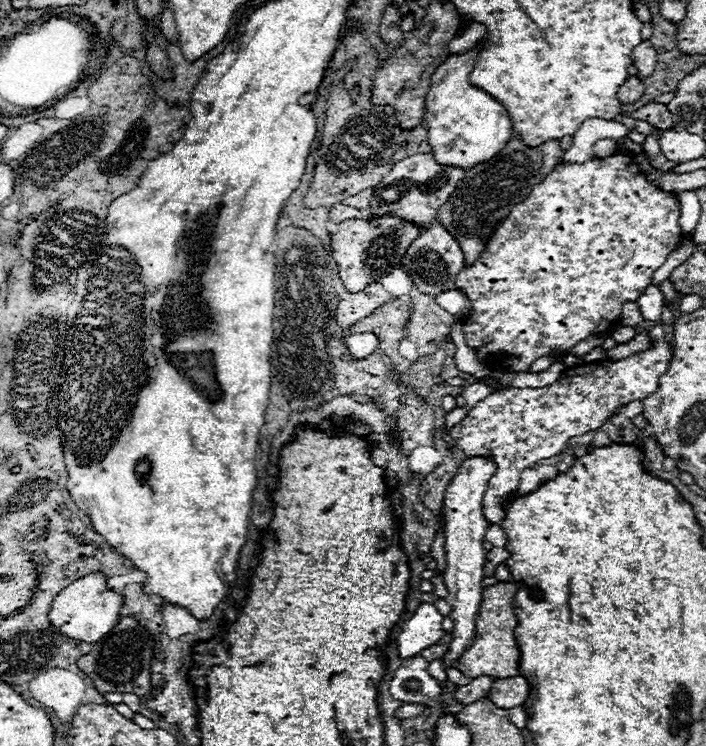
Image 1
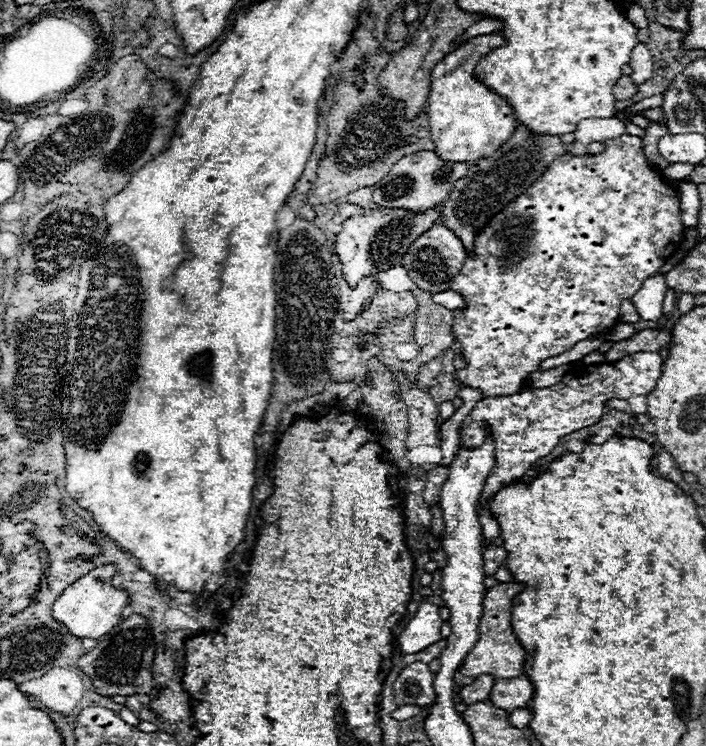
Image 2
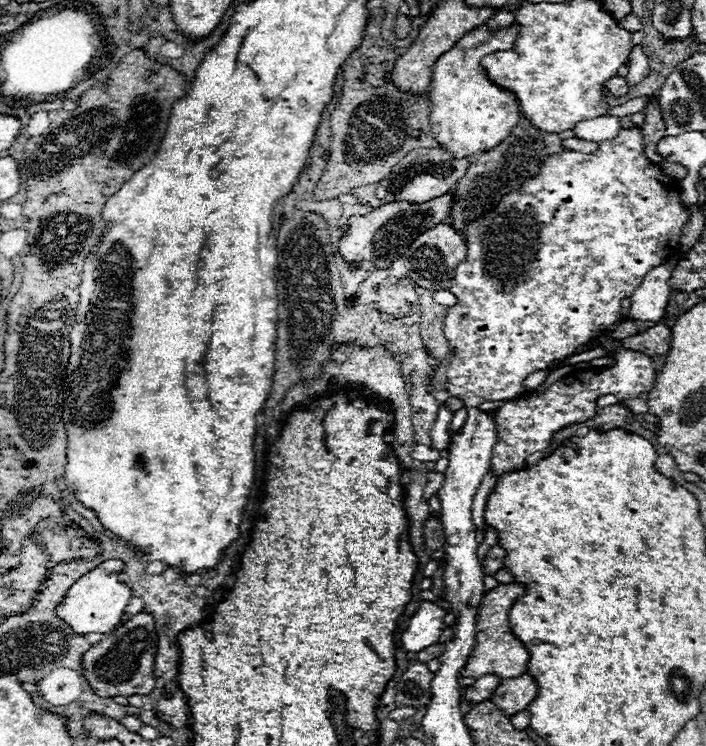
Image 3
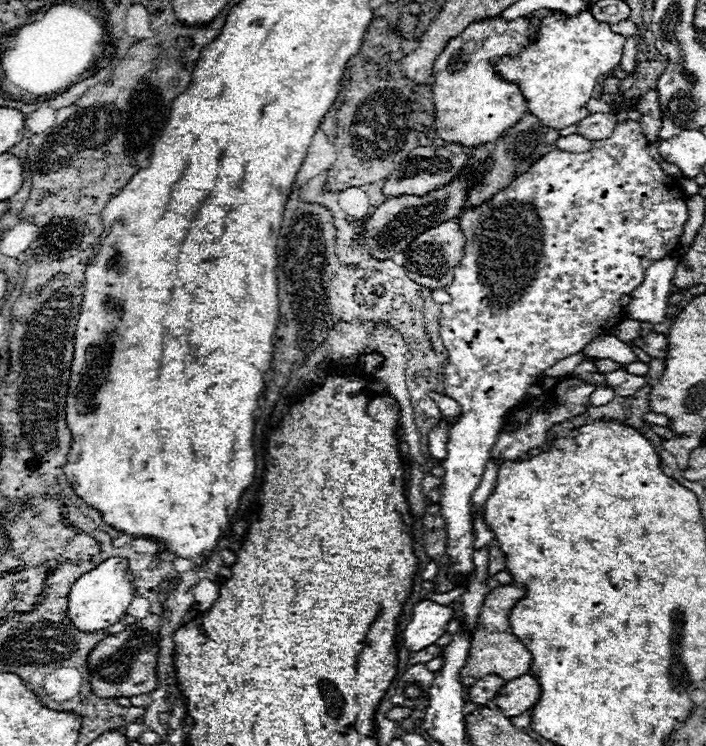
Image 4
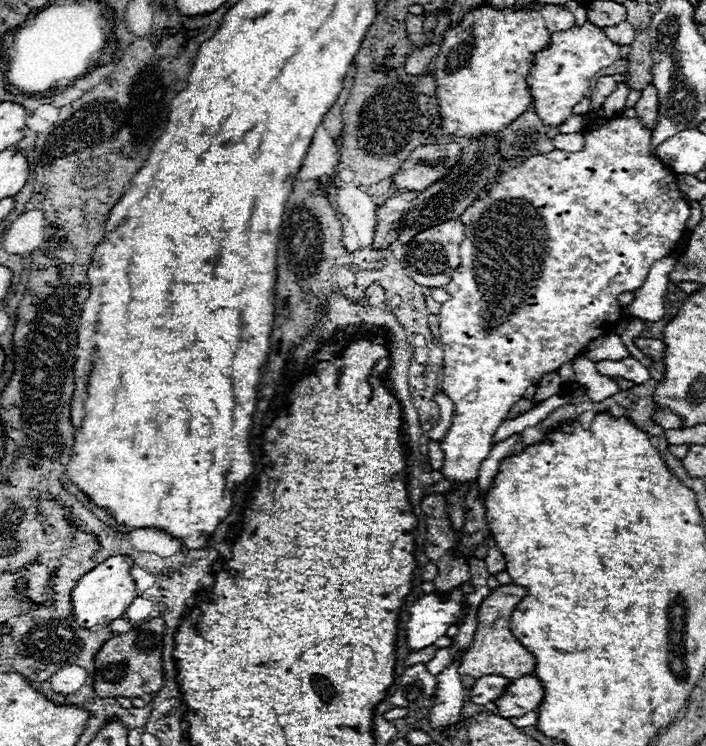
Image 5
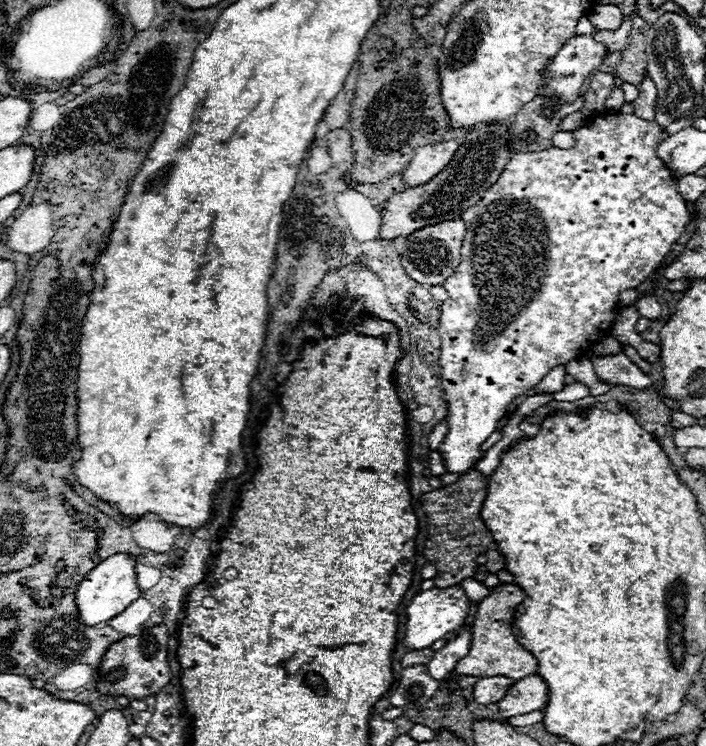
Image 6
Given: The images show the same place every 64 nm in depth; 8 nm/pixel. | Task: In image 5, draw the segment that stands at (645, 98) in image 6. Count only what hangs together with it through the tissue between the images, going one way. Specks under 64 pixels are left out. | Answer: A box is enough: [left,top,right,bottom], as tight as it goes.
[634,84,658,130]

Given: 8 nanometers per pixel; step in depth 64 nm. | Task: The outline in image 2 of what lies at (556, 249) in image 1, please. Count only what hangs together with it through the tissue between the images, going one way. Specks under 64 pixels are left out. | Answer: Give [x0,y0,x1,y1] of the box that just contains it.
[450,134,684,396]

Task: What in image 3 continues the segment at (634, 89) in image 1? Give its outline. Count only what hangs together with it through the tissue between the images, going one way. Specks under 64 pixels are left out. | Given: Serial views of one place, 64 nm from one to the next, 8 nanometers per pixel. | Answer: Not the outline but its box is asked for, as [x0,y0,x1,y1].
[608,76,630,98]

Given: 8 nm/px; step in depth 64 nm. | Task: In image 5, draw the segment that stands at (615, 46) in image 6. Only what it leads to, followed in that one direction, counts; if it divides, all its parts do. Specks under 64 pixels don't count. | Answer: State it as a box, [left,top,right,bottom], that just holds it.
[606,22,634,44]

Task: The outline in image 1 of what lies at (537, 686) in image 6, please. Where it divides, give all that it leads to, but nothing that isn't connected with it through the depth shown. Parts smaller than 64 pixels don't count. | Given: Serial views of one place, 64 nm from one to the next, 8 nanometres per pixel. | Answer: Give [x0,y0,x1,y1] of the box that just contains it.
[488,676,530,710]

